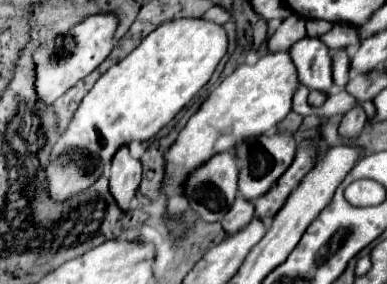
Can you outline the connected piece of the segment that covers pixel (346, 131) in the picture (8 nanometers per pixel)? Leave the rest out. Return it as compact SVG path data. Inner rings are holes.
M361 106L349 110L349 112L343 116L341 124L339 124L339 136L345 138L345 140L355 140L355 138L363 132L365 122L367 122L367 116L365 116L365 112L361 110Z

